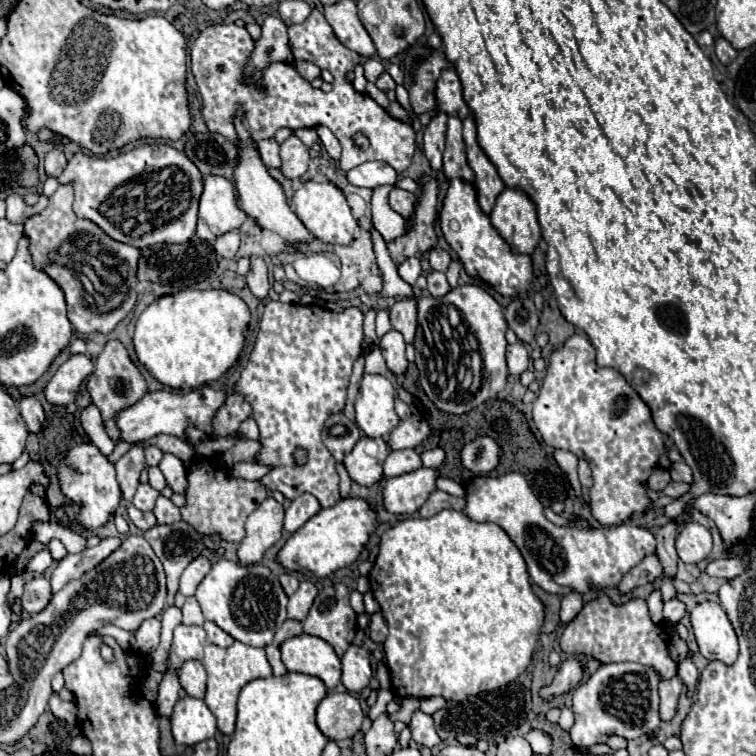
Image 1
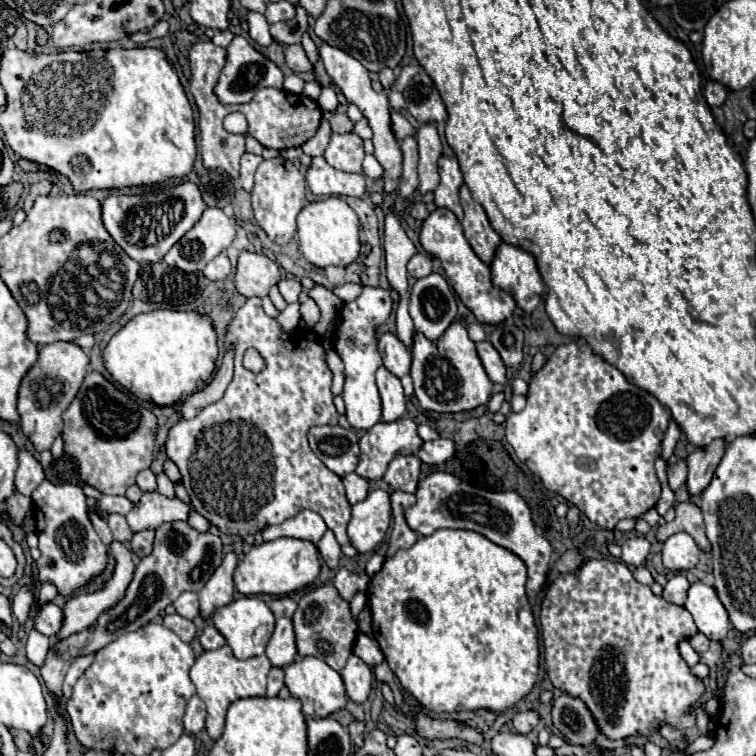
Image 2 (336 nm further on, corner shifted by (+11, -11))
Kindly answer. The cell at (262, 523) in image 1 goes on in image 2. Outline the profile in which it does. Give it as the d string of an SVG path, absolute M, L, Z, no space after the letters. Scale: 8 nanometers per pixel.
M229 551L223 559L223 563L217 567L217 571L211 575L211 579L205 583L205 587L199 591L201 599L201 615L211 617L213 609L223 607L233 601L235 593L235 583L233 583L233 573L239 563L239 555L235 551Z

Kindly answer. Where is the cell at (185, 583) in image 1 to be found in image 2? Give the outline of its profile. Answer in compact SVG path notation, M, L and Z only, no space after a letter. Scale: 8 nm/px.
M185 591L181 593L175 601L173 601L173 607L177 609L177 613L185 619L193 619L197 613L199 613L199 597L197 593L193 591Z

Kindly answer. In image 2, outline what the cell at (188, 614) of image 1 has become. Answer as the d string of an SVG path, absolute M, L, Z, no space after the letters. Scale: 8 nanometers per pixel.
M177 613L175 615L165 615L163 625L167 629L171 629L173 633L177 633L185 643L189 643L195 637L195 625L193 625L193 621L189 621L189 619L185 619L185 617L177 615Z

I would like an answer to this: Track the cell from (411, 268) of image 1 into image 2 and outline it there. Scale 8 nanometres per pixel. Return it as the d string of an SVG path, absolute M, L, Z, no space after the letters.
M363 287L363 293L355 301L345 303L343 309L339 311L343 323L337 329L335 351L341 355L345 363L345 389L343 389L343 399L347 407L345 415L351 427L359 431L367 431L369 427L381 421L381 397L375 385L375 371L381 367L381 357L375 347L377 341L375 329L391 315L391 309L393 309L393 299L389 295L389 289Z

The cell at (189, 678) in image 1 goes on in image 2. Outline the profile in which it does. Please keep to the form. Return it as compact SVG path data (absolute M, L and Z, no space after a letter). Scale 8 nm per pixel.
M193 695L187 703L187 709L185 709L185 717L183 717L183 723L185 723L185 731L187 733L193 733L197 735L203 727L205 727L205 717L207 717L207 711L205 711L205 703Z

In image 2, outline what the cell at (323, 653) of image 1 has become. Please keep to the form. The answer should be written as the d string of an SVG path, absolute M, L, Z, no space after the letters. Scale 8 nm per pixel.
M297 657L291 665L287 665L285 667L285 685L289 687L293 697L301 699L303 713L309 717L329 717L331 713L343 709L347 703L345 685L343 685L341 675L317 657Z

